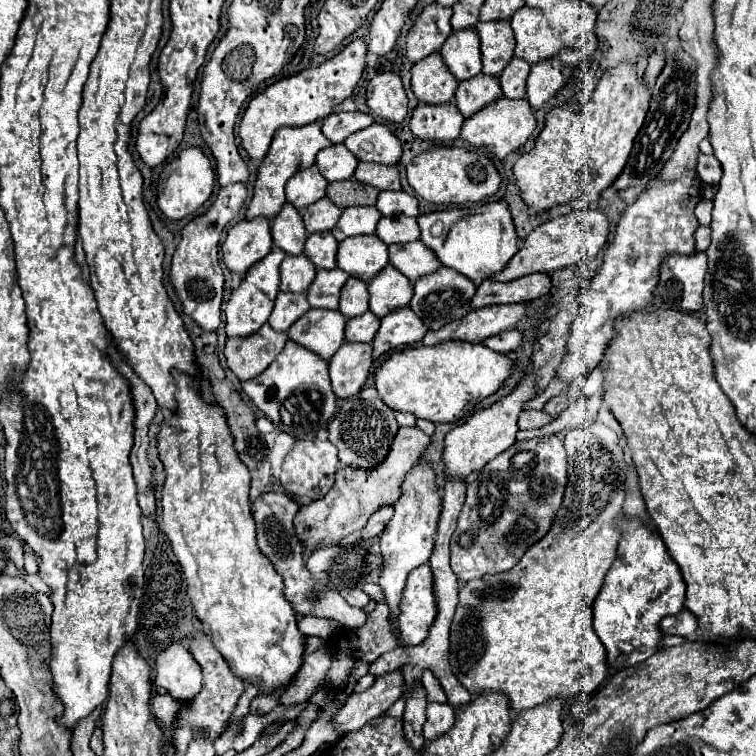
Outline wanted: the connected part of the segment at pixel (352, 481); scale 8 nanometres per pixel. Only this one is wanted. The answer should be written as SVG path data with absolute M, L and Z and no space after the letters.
M400 427L392 441L388 457L376 469L364 471L354 467L342 467L336 473L336 483L332 485L328 495L318 501L312 501L310 505L300 507L300 511L296 513L294 527L304 547L316 547L318 543L326 543L326 545L338 543L346 535L360 531L376 509L380 509L382 505L396 503L402 493L402 483L406 479L406 473L420 461L428 445L430 445L430 437L422 433L418 427Z

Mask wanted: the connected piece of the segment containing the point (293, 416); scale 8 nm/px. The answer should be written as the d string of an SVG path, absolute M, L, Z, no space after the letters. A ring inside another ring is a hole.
M288 341L276 361L260 377L242 383L250 401L284 433L304 439L326 427L336 411L336 395L330 387L328 363L312 351Z

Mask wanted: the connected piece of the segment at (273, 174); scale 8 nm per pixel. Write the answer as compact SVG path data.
M310 123L304 127L282 127L274 133L270 151L266 153L260 169L258 169L258 179L254 185L254 197L250 201L250 207L246 211L246 219L254 219L254 217L266 217L272 219L280 213L282 205L286 203L286 195L284 195L284 185L286 181L298 173L298 169L308 169L314 165L314 159L318 155L318 151L322 151L324 147L332 145L320 131L320 123Z

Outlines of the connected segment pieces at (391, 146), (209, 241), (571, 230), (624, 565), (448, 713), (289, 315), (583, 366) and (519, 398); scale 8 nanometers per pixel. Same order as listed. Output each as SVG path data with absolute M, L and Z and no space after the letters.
M378 123L350 135L344 141L344 145L348 151L354 153L358 161L396 165L402 155L398 137L386 125L378 125Z
M236 183L230 187L222 187L210 209L204 215L192 219L182 229L182 241L172 257L172 267L170 267L172 287L178 299L182 301L184 313L192 317L204 331L216 331L220 325L224 275L218 263L218 243L222 229L238 215L244 201L246 201L246 185Z
M572 211L544 221L536 227L520 247L520 251L510 259L504 271L496 273L496 281L512 281L530 273L552 273L580 261L592 261L598 251L606 245L610 235L610 221L602 211Z
M622 517L618 525L624 533L620 539L620 545L618 545L620 551L616 553L616 559L614 559L610 571L606 573L604 587L594 603L594 627L596 627L598 637L614 637L610 643L610 651L608 651L610 665L614 665L614 669L636 665L636 663L652 657L652 653L656 653L660 649L662 639L664 639L660 621L668 615L680 613L680 609L684 609L684 601L686 601L686 583L682 579L682 573L680 573L676 561L668 555L666 545L660 539L660 535L654 529L644 527L636 519Z
M428 703L426 707L426 723L424 723L424 737L434 739L450 729L454 723L454 709L448 703Z
M278 293L268 323L276 331L288 331L290 325L294 325L298 321L298 317L308 313L308 309L310 309L310 305L306 301L306 295Z
M694 173L684 175L674 183L650 185L640 193L634 205L626 207L614 241L606 249L604 263L598 273L588 281L578 315L570 327L570 337L556 377L562 383L572 383L588 375L602 359L604 349L614 337L614 319L628 315L634 309L648 307L654 287L658 283L658 269L668 251L694 253L692 233L698 227L694 207L700 201L700 179Z
M526 373L526 377L518 383L518 387L508 397L500 399L498 403L494 403L482 411L476 411L460 427L452 429L446 435L446 445L444 445L444 453L442 453L444 481L464 481L470 473L480 471L488 461L492 461L498 453L502 453L516 441L516 433L518 433L516 421L522 411L522 405L534 397L532 391L534 391L534 377L532 377L532 373Z

